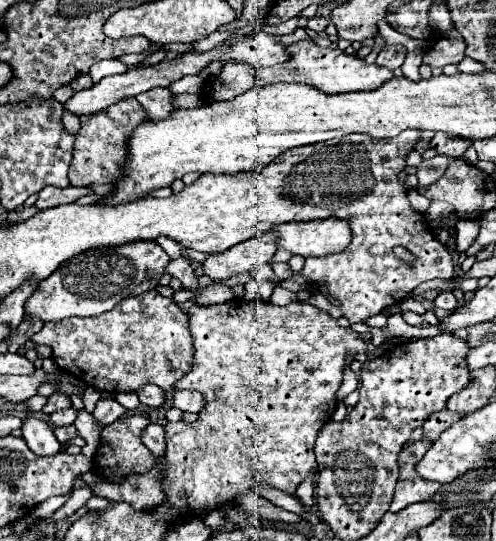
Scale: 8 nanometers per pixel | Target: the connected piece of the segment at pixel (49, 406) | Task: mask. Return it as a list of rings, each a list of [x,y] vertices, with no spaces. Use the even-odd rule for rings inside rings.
[[[54,392],[54,394],[48,398],[48,402],[46,402],[46,406],[42,408],[42,412],[44,412],[44,414],[52,414],[52,412],[56,412],[56,410],[70,408],[70,406],[72,406],[72,402],[70,402],[70,396],[68,396],[68,394]]]

